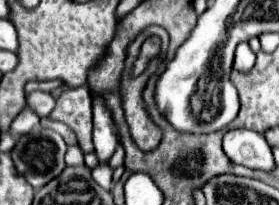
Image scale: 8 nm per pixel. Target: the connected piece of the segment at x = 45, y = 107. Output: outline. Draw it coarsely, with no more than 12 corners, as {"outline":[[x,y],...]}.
{"outline":[[34,91],[26,95],[40,117],[52,113],[56,101],[50,93]]}

